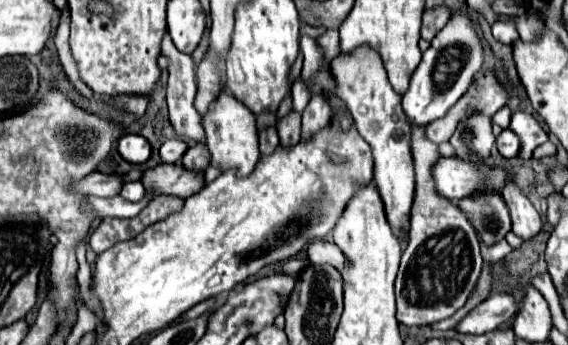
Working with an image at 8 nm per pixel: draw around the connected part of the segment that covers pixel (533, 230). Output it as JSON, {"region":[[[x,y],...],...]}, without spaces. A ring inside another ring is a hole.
{"region":[[[516,183],[506,185],[502,195],[504,195],[504,201],[510,209],[512,231],[524,241],[532,239],[544,225],[538,211],[534,209],[534,205],[528,201],[528,197],[522,193],[522,189],[518,189]]]}

